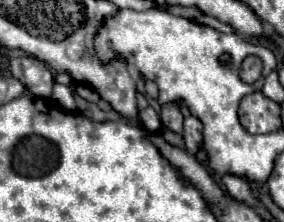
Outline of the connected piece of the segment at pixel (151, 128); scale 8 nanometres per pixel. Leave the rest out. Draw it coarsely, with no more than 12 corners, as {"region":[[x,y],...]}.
{"region":[[154,108],[140,110],[138,120],[148,132],[162,132]]}

